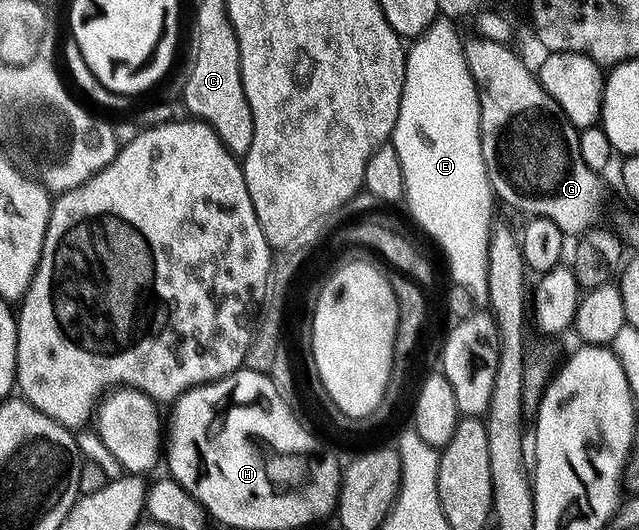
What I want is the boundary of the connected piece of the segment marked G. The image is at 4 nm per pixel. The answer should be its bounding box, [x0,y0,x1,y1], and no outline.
[464,35,603,234]

